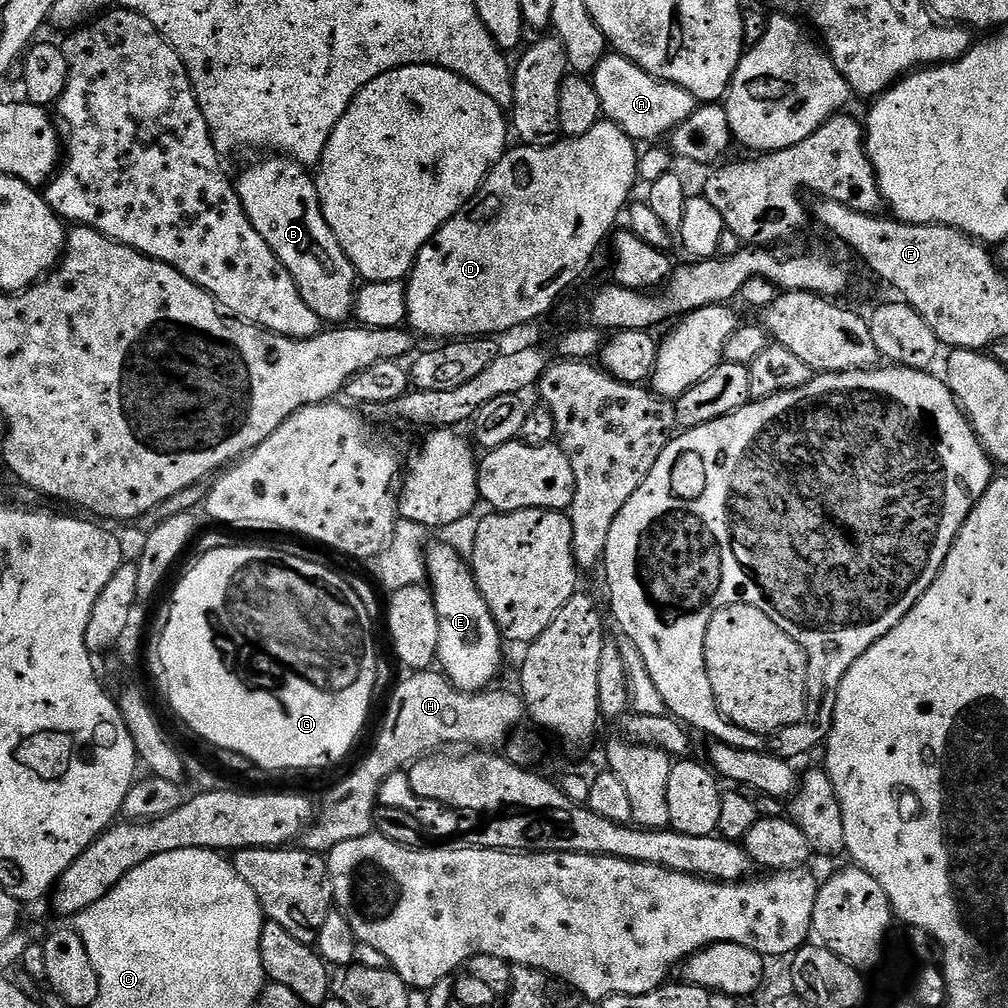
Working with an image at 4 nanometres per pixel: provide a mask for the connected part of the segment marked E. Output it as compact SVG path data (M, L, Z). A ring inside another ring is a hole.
M436 544L427 549L428 579L434 606L438 614L439 671L462 692L482 692L496 676L500 664L502 637L482 594L476 588L471 567L448 544Z

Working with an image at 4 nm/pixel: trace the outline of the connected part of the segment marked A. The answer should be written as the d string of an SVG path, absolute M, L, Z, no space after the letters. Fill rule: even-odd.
M605 54L590 79L596 87L601 113L634 142L656 142L659 136L667 137L698 107L698 101L686 90L682 90L682 86L674 86L646 74L646 70L624 56Z

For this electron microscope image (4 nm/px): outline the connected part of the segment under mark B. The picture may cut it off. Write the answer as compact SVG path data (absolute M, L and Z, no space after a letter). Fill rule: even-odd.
M283 154L269 156L269 160L250 165L240 177L235 177L236 197L254 230L290 274L302 302L325 325L343 325L347 321L344 319L354 312L358 291L356 267L348 261L322 214L313 173Z

